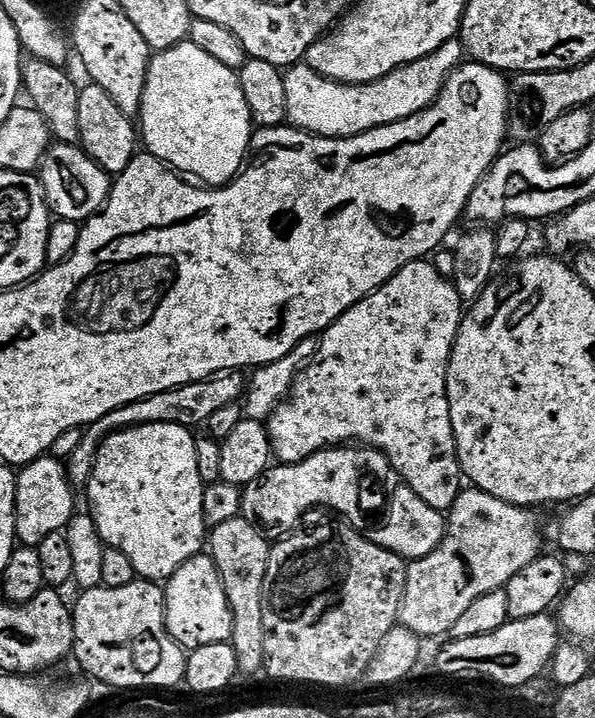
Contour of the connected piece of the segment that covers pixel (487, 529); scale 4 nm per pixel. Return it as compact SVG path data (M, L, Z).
M472 486L461 491L460 496L454 502L454 506L447 513L448 528L444 531L444 540L426 558L413 560L408 564L408 577L406 578L406 590L400 607L399 623L408 628L415 636L427 638L427 636L447 637L452 631L454 622L462 618L462 613L478 602L486 594L490 594L499 588L505 588L534 558L538 558L544 551L544 536L540 533L540 524L536 521L536 512L527 508L519 508L517 504L502 502L490 494L486 494L481 488Z

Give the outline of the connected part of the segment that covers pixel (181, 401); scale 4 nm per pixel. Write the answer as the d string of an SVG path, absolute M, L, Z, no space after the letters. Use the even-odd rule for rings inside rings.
M237 370L219 372L198 382L190 382L177 388L162 390L162 394L150 394L146 398L138 398L138 402L126 402L126 406L118 406L118 410L110 410L110 414L98 418L95 424L87 425L82 442L78 442L78 450L74 450L74 454L70 454L66 461L68 480L72 483L73 489L87 489L98 450L104 439L112 432L120 432L123 428L132 428L143 424L177 424L192 430L195 429L195 424L207 425L210 414L222 410L222 406L237 403L245 395L245 392L245 373Z

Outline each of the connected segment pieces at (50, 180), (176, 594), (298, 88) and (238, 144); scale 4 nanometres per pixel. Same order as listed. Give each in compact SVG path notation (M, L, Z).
M53 143L38 169L40 185L48 199L48 207L59 219L83 222L95 216L108 203L113 181L75 144Z
M211 555L190 558L163 585L166 624L170 634L184 649L227 644L232 638L232 611L222 590L222 578L214 566Z
M459 38L447 40L434 54L426 58L418 58L406 67L386 74L384 79L375 80L369 84L342 84L339 80L327 80L319 76L307 63L301 62L284 72L286 82L286 106L288 107L288 120L295 127L304 132L311 132L314 136L357 136L375 128L398 122L402 118L410 118L422 110L426 110L440 96L448 76L460 67L465 59L466 49Z
M191 42L153 55L148 67L146 90L142 94L138 132L143 147L161 162L185 177L195 178L204 186L231 184L245 167L244 159L248 152L250 156L253 131L250 106L246 106L246 94L242 94L240 77L233 69L222 66L222 62L210 58L206 50L198 50L198 46Z

